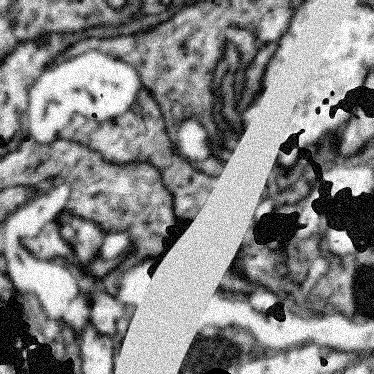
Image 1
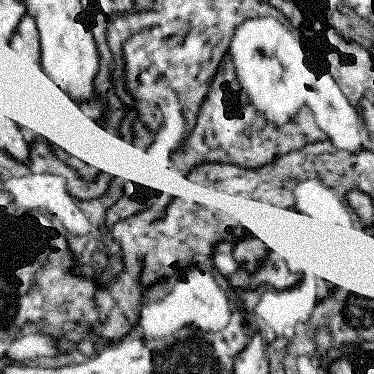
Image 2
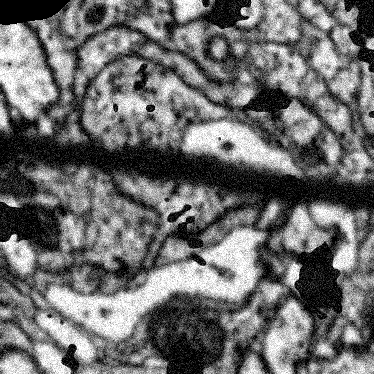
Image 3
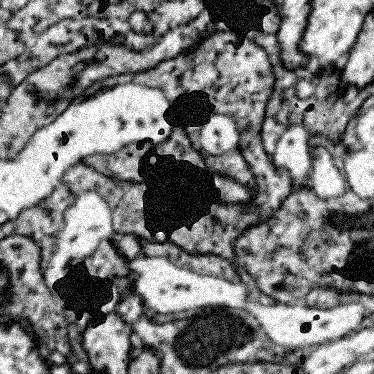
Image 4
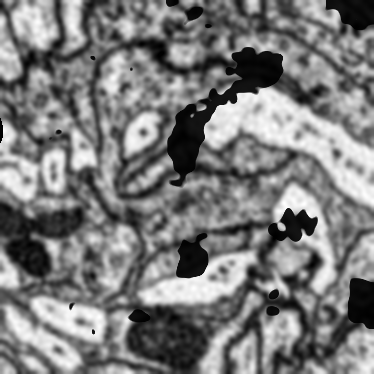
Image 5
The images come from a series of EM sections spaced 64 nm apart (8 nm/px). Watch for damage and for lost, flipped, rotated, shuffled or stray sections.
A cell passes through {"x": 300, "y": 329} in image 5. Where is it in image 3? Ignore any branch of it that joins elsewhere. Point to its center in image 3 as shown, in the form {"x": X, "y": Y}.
{"x": 286, "y": 343}

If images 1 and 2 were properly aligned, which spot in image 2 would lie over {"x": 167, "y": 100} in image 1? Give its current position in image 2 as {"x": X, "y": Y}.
{"x": 201, "y": 86}

